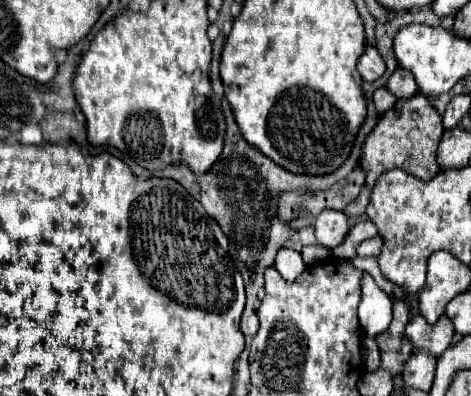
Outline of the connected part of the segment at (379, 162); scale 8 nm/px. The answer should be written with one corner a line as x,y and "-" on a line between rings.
414,95
410,99
398,99
392,109
388,109
376,127
368,133
364,145
362,145
362,157
360,157
360,169
366,173
366,187
362,187
360,195
346,205
344,213
348,219
360,219
366,213
366,205
370,201
370,193
380,179
382,173
390,169
404,169
408,175
420,179
420,181
430,181
440,169
436,163
436,149
438,141
442,139
444,127
442,127
442,117
438,111
430,105
430,101
422,95

